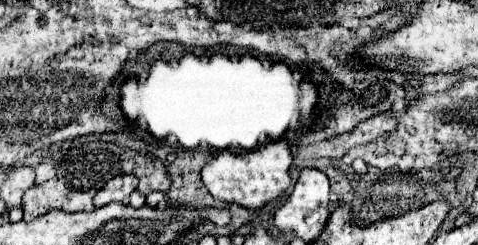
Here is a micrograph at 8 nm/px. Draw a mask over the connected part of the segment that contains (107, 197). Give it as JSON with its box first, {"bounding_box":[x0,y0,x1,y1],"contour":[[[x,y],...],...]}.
{"bounding_box":[93,176,137,208],"contour":[[[115,176],[103,186],[103,190],[99,190],[95,194],[93,202],[95,202],[97,208],[111,204],[111,202],[125,202],[135,188],[137,188],[135,176]]]}

